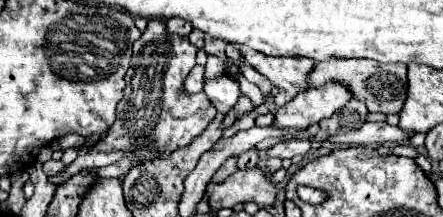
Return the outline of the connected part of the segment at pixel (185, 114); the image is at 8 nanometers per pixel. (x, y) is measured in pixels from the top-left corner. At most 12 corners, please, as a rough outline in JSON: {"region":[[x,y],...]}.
{"region":[[150,20],[116,122],[94,150],[156,158],[216,116],[184,94],[198,48]]}

